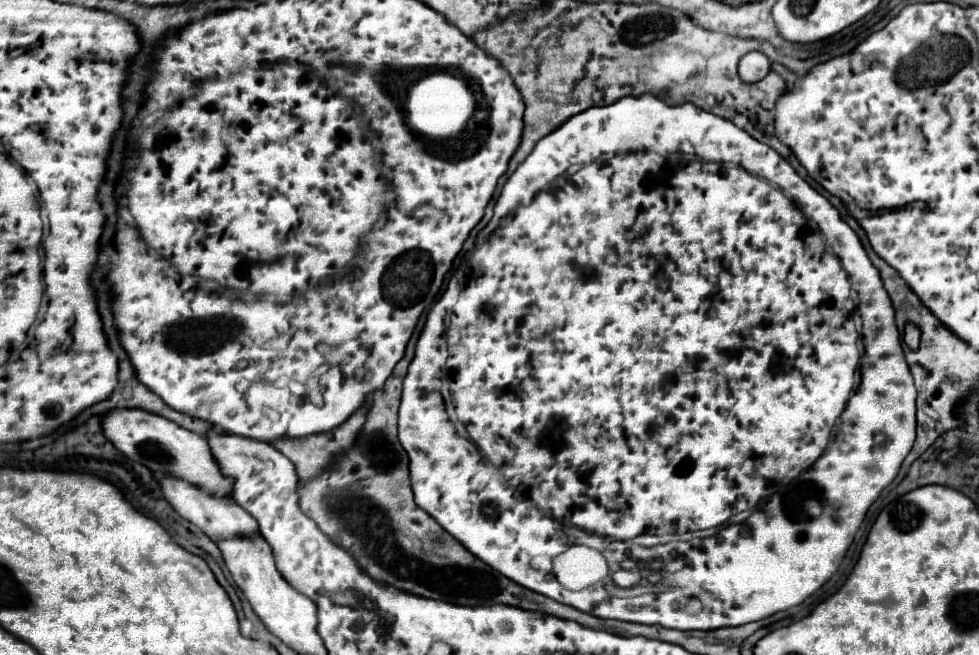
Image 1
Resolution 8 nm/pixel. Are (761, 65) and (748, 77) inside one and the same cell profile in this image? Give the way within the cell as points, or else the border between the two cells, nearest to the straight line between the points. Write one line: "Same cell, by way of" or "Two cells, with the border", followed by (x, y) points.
Same cell, by way of (751, 68)

